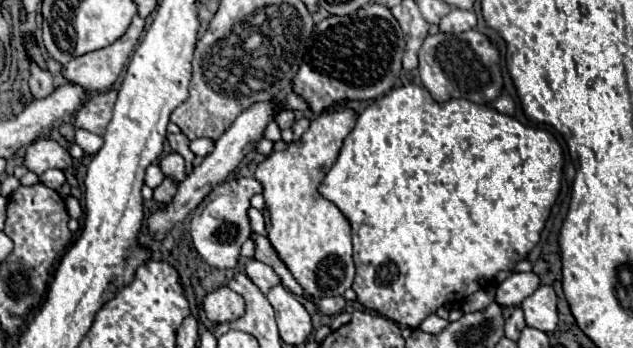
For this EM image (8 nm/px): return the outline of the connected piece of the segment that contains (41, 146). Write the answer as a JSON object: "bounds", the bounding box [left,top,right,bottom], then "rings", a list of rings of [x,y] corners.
{"bounds":[25,139,71,175],"rings":[[[37,139],[31,143],[25,151],[25,167],[37,175],[41,175],[47,169],[69,169],[71,167],[71,155],[69,151],[59,145],[53,139]]]}

